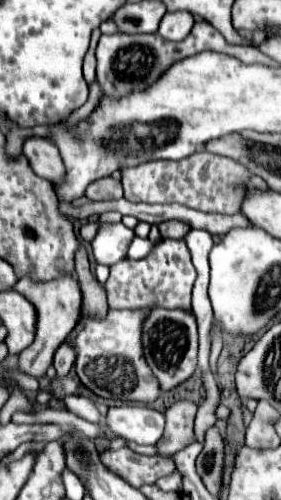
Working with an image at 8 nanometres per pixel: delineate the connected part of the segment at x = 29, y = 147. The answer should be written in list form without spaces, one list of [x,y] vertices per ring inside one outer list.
[[[36,136],[26,138],[22,152],[38,176],[42,176],[50,182],[60,180],[60,176],[64,172],[64,164],[58,154],[58,148],[48,138],[36,138]]]

